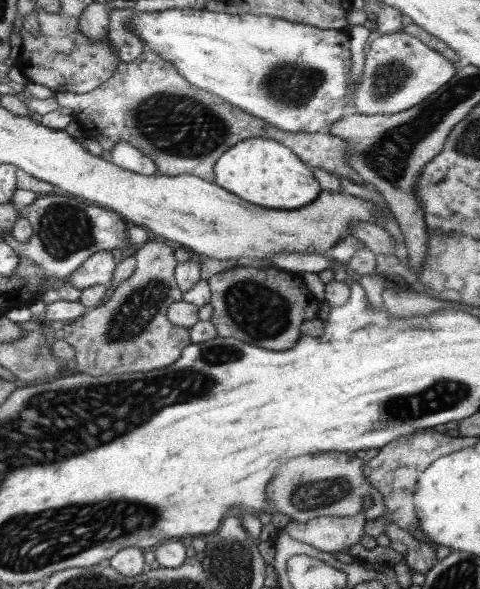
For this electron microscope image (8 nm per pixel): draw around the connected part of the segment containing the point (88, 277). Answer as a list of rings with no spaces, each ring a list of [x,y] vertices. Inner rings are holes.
[[[101,250],[89,256],[69,277],[65,280],[74,288],[84,290],[93,284],[110,284],[117,263],[114,256],[108,250]]]

